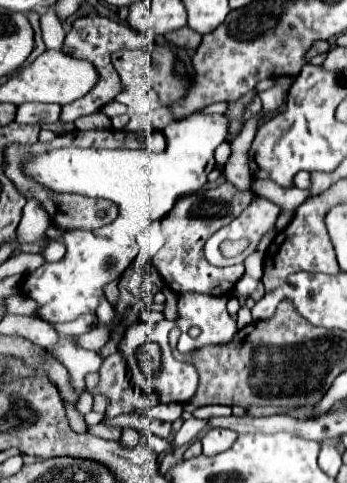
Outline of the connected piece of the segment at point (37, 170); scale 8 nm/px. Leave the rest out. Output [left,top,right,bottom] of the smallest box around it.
[20,114,228,322]

